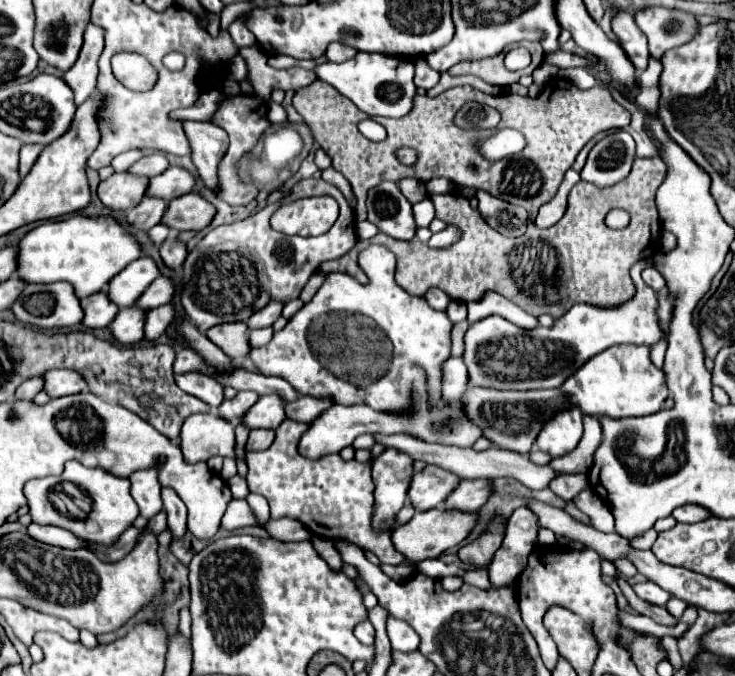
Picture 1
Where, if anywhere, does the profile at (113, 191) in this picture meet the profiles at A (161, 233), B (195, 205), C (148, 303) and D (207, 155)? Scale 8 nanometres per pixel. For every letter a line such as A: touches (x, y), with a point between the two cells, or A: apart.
A: apart
B: apart
C: apart
D: apart

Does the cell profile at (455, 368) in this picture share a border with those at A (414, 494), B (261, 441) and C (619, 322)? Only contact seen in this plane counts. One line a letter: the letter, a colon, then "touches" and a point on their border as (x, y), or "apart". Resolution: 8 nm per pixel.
A: apart
B: apart
C: touches (467, 370)

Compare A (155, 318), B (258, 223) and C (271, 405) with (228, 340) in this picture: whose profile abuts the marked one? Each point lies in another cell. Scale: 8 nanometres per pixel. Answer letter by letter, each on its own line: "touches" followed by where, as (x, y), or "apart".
A: apart
B: touches (225, 322)
C: apart

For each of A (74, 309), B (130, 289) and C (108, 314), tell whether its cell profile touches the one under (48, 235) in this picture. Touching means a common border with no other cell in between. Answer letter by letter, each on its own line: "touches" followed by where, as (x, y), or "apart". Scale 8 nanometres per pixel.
A: touches (59, 281)
B: touches (122, 270)
C: touches (93, 293)

